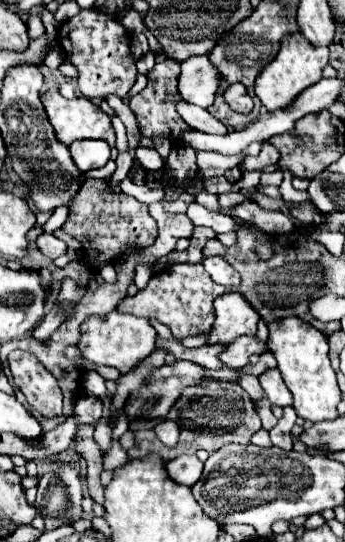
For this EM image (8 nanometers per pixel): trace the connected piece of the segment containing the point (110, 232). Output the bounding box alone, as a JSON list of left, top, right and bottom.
[61,178,157,272]

